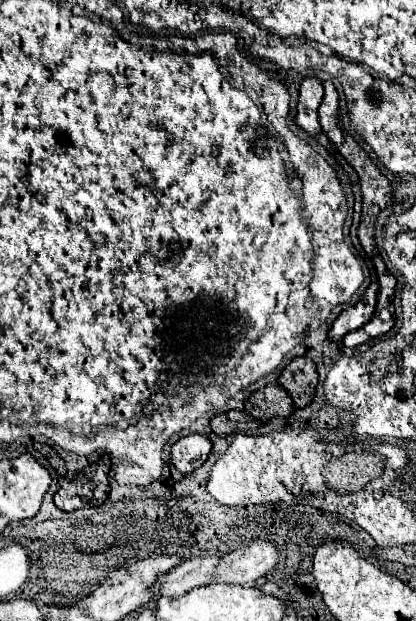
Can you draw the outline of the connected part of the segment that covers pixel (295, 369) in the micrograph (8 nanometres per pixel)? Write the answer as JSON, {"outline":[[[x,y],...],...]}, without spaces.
{"outline":[[[296,357],[284,367],[282,375],[278,377],[278,383],[284,391],[288,391],[296,409],[310,405],[314,389],[318,385],[314,361],[310,357]]]}

